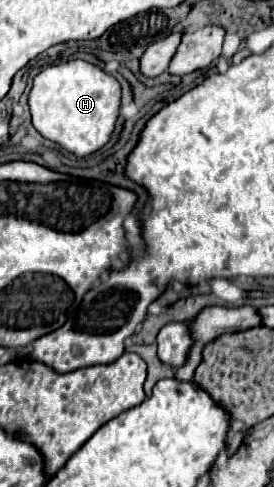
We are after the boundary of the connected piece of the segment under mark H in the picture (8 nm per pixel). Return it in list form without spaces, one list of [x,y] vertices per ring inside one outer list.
[[[87,60],[61,62],[35,76],[29,108],[33,126],[43,138],[57,142],[77,156],[87,156],[103,148],[113,136],[121,108],[121,84],[109,72]]]

